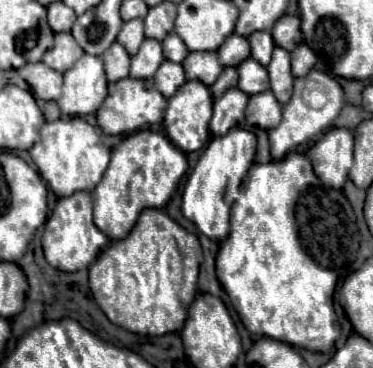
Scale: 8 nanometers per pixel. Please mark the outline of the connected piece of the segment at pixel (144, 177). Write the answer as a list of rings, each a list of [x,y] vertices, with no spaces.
[[[141,129],[127,135],[113,151],[103,179],[91,193],[93,221],[109,239],[129,235],[139,213],[147,207],[163,209],[171,199],[177,183],[187,171],[187,157],[163,133]]]

